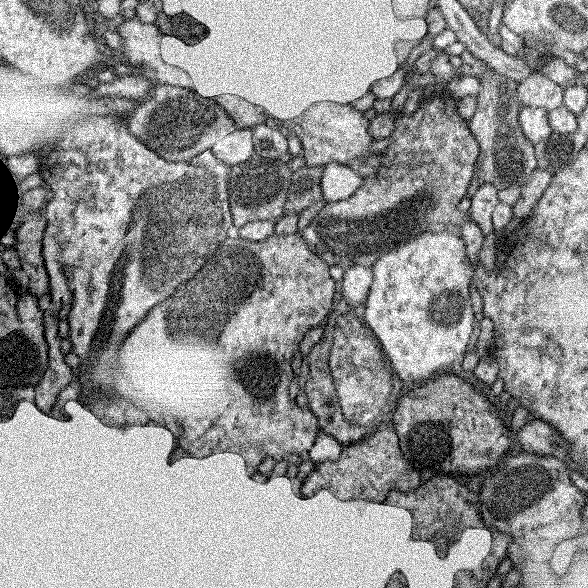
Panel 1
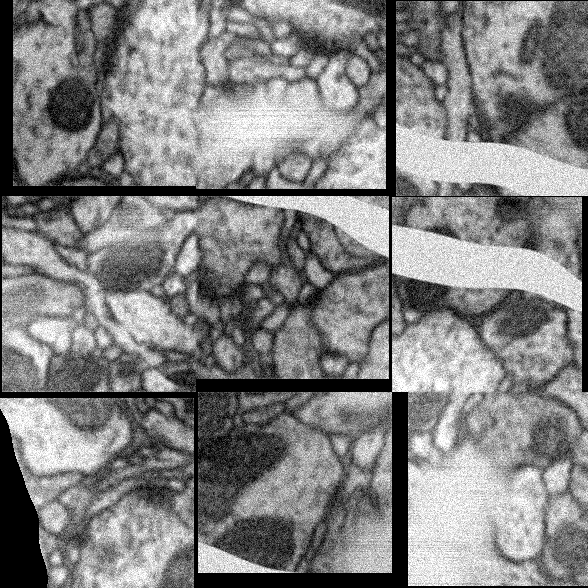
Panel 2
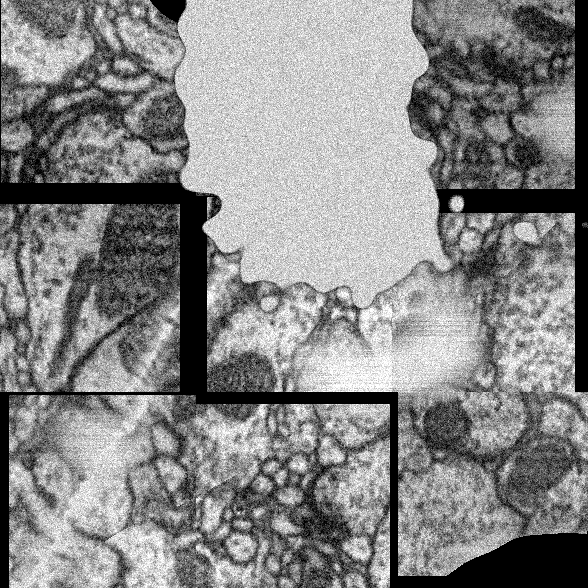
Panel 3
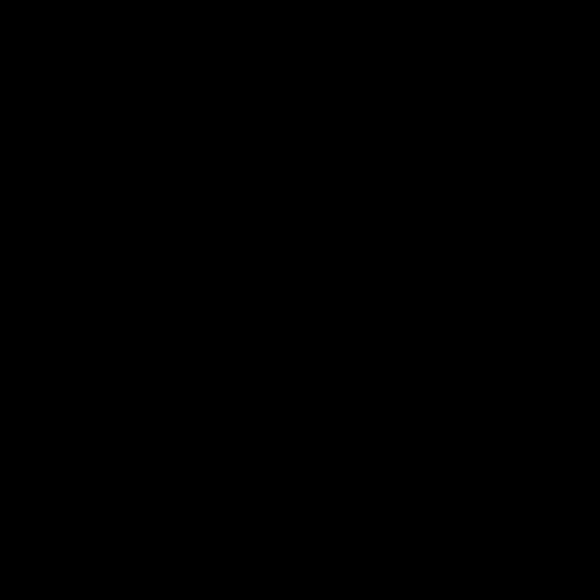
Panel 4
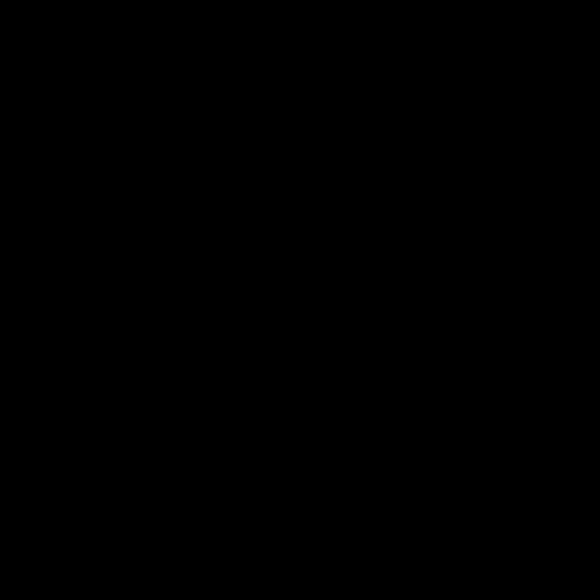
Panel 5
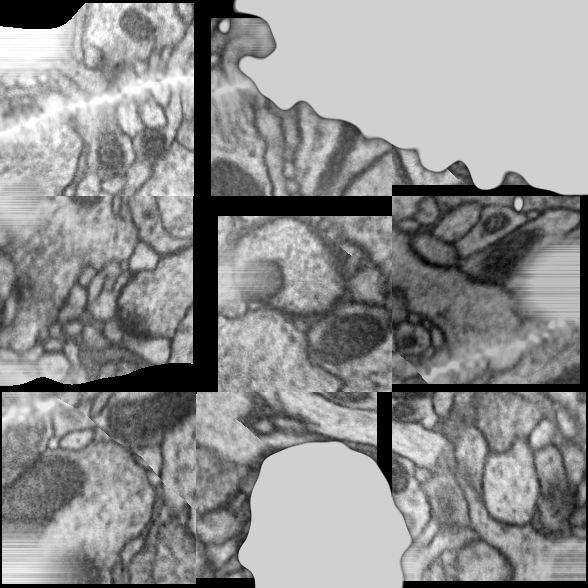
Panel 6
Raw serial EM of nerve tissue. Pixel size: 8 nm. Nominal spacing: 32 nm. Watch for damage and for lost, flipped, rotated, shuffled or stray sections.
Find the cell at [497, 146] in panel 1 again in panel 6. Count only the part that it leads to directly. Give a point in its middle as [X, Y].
[109, 151]

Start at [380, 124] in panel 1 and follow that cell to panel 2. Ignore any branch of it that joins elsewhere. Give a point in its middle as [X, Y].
[181, 305]

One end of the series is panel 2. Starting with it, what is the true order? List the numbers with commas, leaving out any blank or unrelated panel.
2, 3, 6, 1

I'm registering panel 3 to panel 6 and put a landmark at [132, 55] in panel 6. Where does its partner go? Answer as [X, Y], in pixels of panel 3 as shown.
[530, 52]

